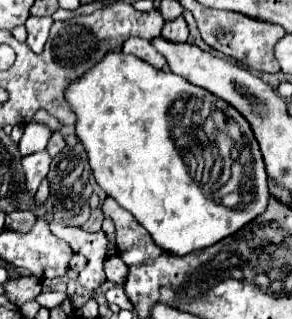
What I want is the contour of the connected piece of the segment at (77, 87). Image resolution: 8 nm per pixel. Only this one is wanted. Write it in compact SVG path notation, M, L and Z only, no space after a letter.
M107 52L91 72L73 80L65 92L65 100L77 116L75 134L87 152L97 184L135 216L159 248L177 256L207 248L235 234L267 208L269 198L267 172L251 124L230 105L226 116L235 120L248 140L255 175L255 200L247 208L225 206L225 192L221 188L205 192L191 180L191 172L187 172L187 164L173 144L169 124L169 108L181 97L196 97L196 86L173 72L157 70L123 52Z

